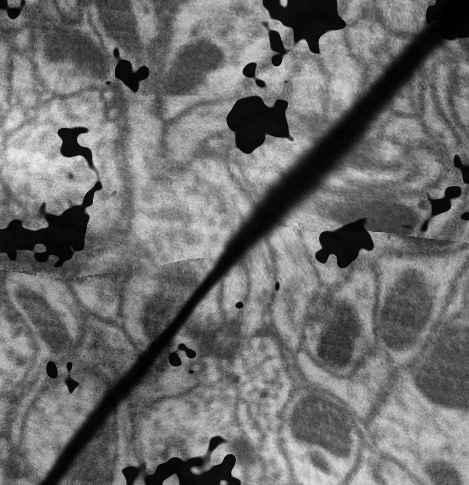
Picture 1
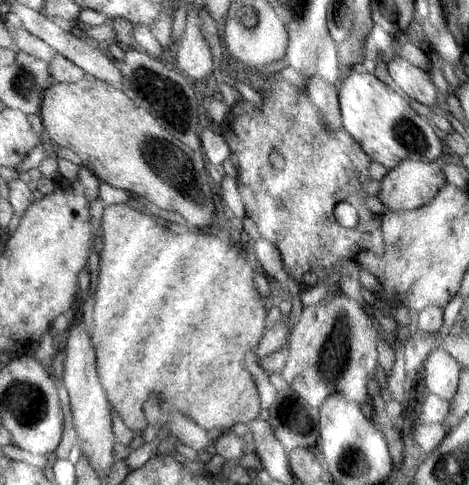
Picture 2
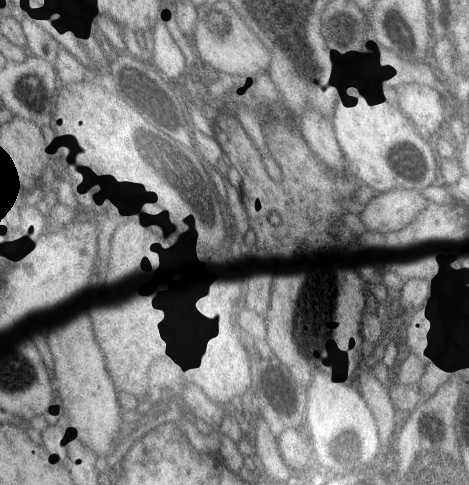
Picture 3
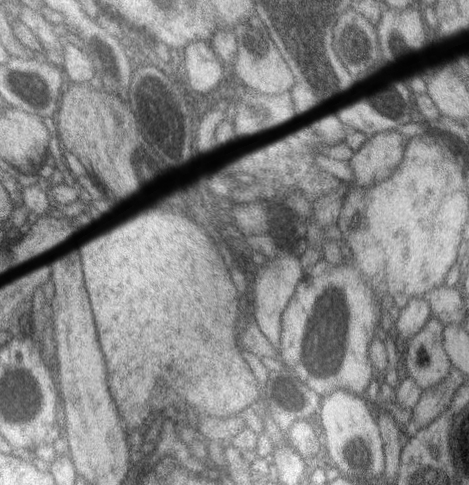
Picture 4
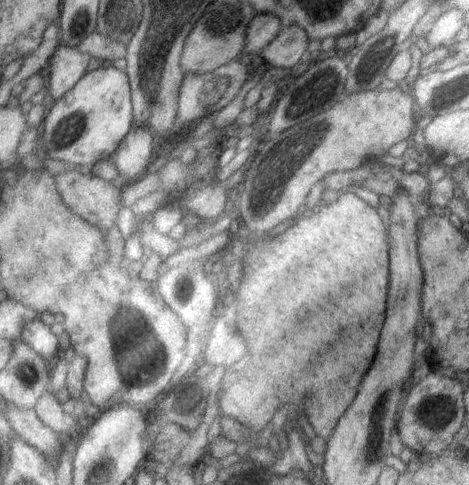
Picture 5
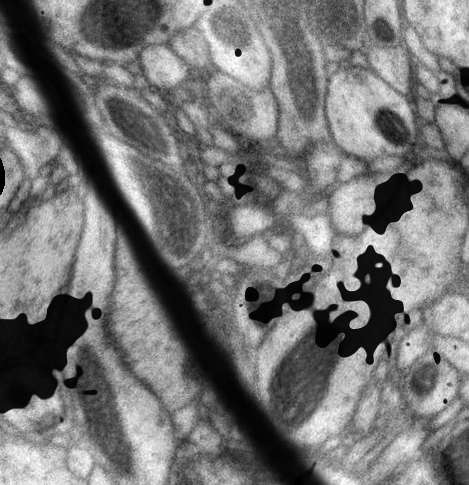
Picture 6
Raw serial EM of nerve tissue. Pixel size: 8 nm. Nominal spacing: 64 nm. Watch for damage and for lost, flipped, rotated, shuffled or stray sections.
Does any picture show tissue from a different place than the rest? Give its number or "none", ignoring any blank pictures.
1

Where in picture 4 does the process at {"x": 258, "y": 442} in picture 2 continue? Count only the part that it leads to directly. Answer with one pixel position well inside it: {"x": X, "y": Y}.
{"x": 292, "y": 468}

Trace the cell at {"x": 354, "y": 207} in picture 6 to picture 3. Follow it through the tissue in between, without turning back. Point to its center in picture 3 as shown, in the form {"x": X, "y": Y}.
{"x": 392, "y": 210}

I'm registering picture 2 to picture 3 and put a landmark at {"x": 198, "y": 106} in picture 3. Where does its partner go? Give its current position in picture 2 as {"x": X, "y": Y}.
{"x": 217, "y": 106}

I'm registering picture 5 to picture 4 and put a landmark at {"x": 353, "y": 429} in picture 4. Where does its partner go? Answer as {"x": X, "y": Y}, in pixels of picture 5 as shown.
{"x": 107, "y": 440}

